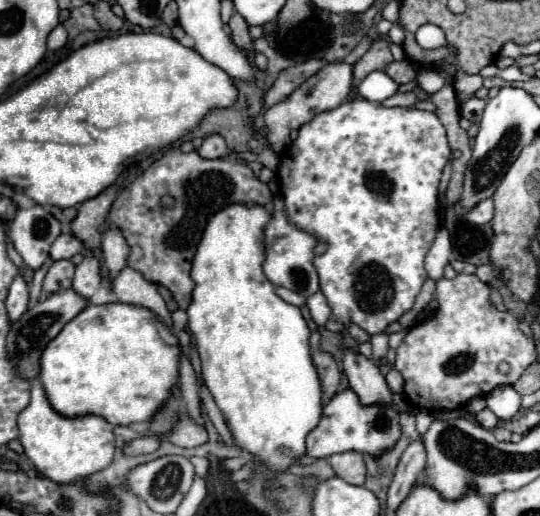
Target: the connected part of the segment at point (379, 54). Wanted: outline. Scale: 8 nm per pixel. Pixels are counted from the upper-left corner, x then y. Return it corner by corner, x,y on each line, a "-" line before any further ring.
381,39
381,41
373,43
371,49
353,65
355,85
361,83
371,71
385,71
391,61
393,61
393,55
389,51
389,41

